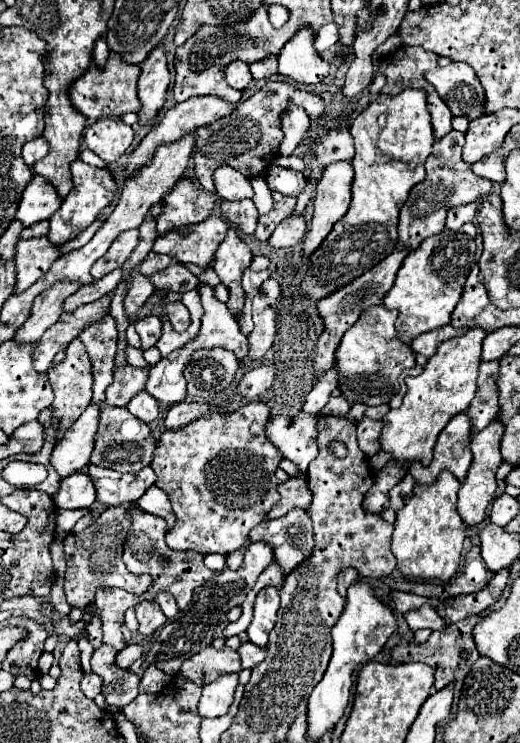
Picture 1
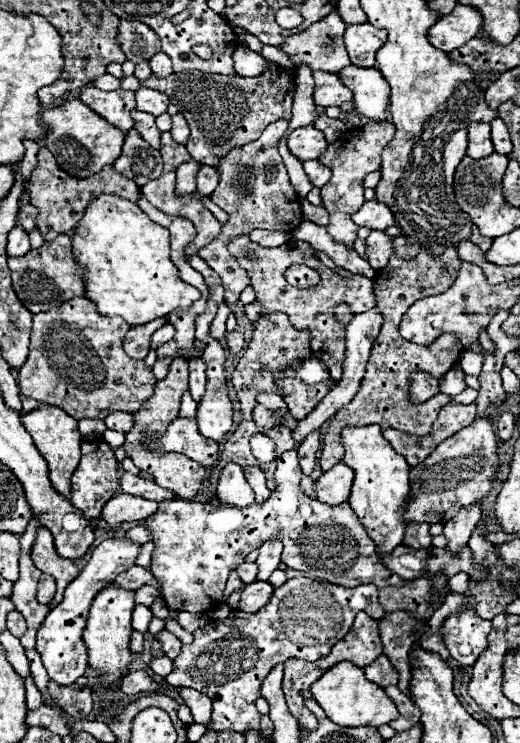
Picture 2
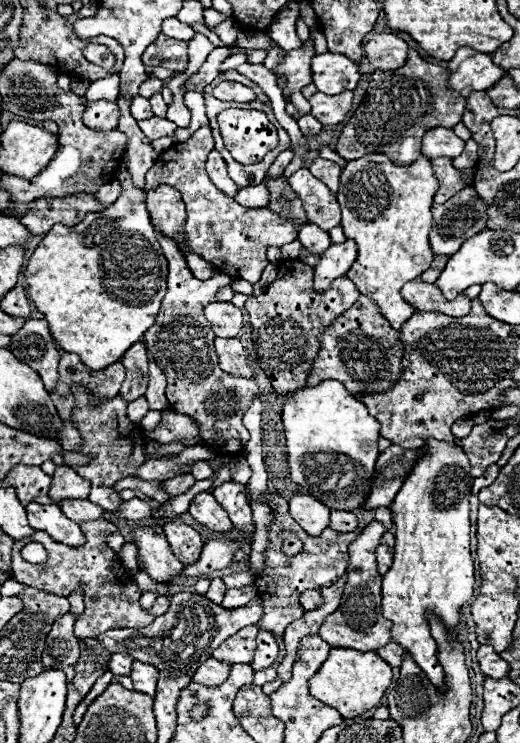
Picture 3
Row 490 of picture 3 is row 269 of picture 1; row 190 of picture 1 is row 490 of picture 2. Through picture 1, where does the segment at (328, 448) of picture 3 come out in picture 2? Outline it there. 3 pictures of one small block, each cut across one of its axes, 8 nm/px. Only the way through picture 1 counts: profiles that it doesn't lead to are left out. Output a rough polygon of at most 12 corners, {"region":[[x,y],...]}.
{"region":[[374,424],[344,428],[348,504],[390,554],[402,544],[410,466]]}

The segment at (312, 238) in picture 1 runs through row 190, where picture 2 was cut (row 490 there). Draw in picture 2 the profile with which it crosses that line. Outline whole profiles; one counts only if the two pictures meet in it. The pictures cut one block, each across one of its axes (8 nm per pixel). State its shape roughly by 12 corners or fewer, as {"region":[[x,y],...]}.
{"region":[[338,462],[316,482],[316,500],[348,502],[352,468]]}

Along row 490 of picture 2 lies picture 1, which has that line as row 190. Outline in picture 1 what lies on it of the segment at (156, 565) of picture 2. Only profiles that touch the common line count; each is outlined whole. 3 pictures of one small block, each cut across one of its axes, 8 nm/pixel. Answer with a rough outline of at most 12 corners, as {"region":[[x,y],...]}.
{"region":[[270,166],[270,190],[296,198],[306,178],[294,170]]}

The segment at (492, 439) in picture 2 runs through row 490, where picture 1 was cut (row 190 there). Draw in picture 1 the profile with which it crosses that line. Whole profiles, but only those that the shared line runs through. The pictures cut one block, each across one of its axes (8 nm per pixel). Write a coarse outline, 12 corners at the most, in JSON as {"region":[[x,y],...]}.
{"region":[[464,134],[436,140],[400,208],[398,248],[444,230],[446,212],[490,194],[462,160]]}

